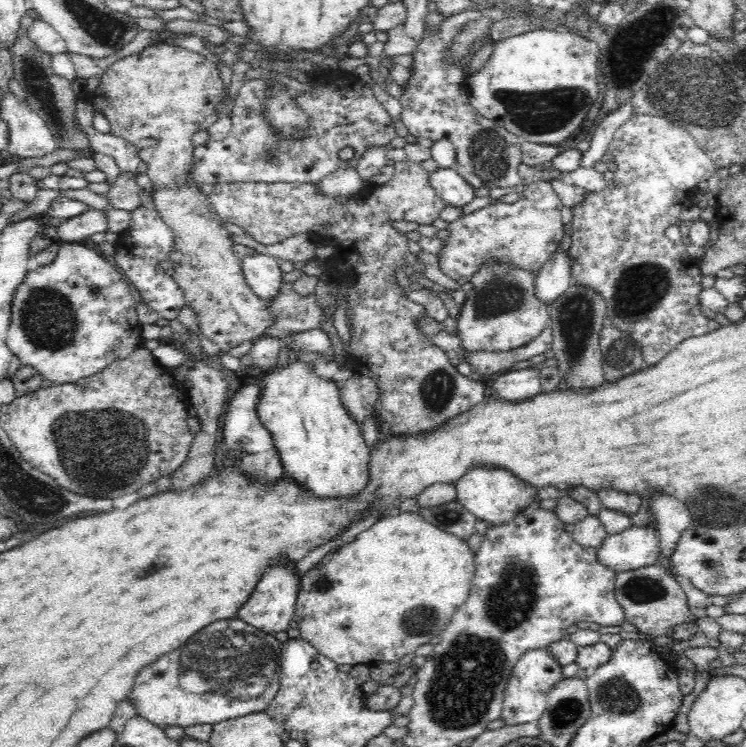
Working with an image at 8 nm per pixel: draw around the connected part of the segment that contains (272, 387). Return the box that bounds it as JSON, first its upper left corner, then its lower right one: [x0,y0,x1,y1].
[257,358,370,498]

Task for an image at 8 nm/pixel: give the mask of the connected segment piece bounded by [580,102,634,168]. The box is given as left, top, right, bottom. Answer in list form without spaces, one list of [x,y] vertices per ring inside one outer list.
[[[632,103],[622,104],[620,108],[614,109],[598,122],[591,140],[590,147],[580,156],[582,168],[593,168],[594,164],[602,160],[602,156],[609,150],[609,144],[617,128],[620,128],[629,118],[634,116],[634,105]]]

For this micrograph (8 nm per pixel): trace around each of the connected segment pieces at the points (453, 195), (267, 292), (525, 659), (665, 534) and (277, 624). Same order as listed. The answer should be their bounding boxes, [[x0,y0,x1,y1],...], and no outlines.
[[429,167,475,208],[242,253,282,303],[501,650,564,726],[650,492,690,562],[238,560,300,634]]

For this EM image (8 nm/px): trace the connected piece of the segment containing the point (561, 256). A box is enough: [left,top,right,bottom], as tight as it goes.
[535,252,572,304]

